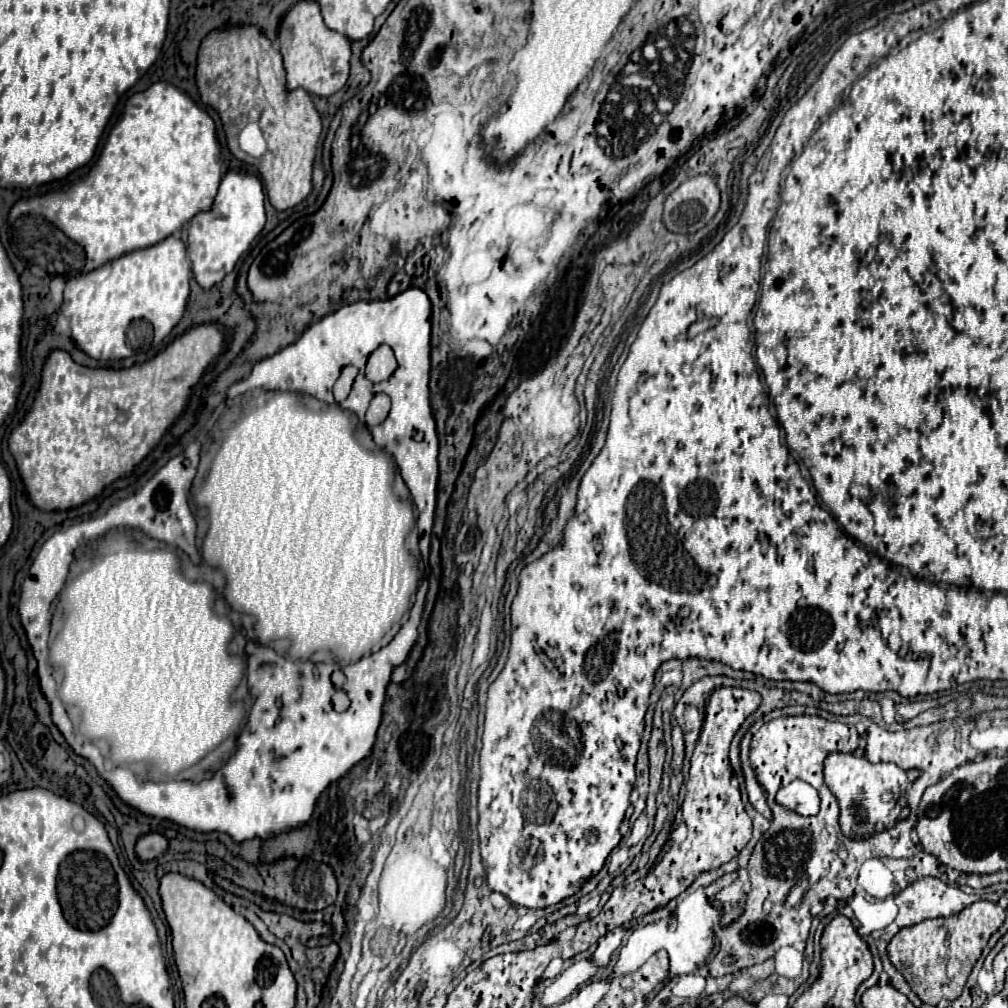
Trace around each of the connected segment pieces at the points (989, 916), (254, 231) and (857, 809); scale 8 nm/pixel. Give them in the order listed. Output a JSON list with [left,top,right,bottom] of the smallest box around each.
[[887,900,1005,1006],[187,172,265,290],[825,752,909,838]]

